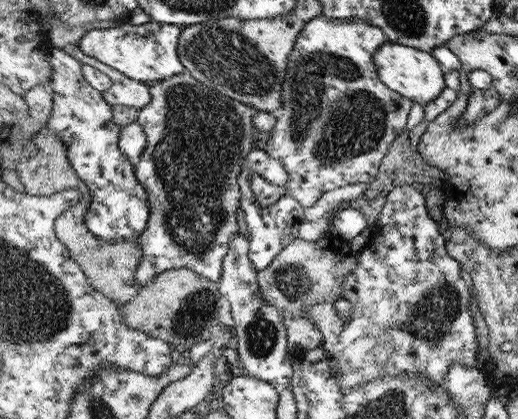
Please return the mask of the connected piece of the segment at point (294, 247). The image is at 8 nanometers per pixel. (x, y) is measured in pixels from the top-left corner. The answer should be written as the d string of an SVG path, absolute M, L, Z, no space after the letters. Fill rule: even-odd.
M325 233L318 241L303 240L301 237L292 240L281 252L275 256L267 268L257 273L259 292L268 305L275 305L283 317L283 323L287 330L287 351L293 364L304 359L305 353L321 346L322 332L312 323L308 317L308 310L314 304L335 303L343 295L344 278L350 272L358 268L359 256L351 248L350 241Z

